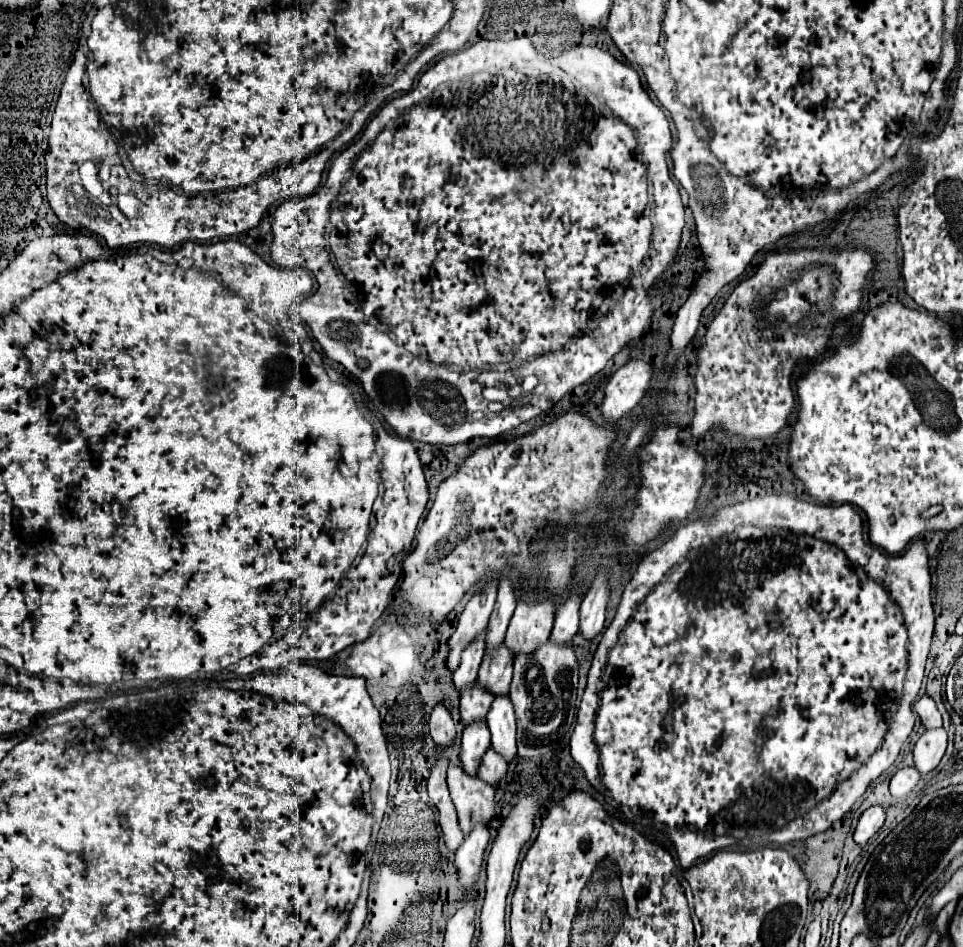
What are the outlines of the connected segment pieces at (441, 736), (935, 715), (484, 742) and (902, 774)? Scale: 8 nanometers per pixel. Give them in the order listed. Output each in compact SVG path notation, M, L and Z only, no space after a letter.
M437 704L433 708L433 714L429 718L429 730L431 730L431 738L437 746L441 748L449 748L455 742L455 722L449 714L449 710L443 704Z
M927 694L915 702L915 712L919 714L921 724L923 724L927 730L931 730L931 728L941 728L941 714L939 714L935 702L933 702Z
M485 722L465 726L463 738L461 738L459 760L461 760L461 768L469 776L477 776L481 758L489 750L489 746L491 746L491 736L489 736L489 728Z
M901 768L891 778L891 796L893 798L907 796L909 792L913 792L919 778L921 778L921 774L917 772L917 768Z

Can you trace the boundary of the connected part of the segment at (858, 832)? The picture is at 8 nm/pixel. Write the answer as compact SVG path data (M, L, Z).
M871 806L871 808L867 808L867 810L861 814L859 824L857 824L855 832L853 832L855 842L857 842L859 846L865 846L867 840L883 826L883 822L885 822L885 810L883 810L881 806Z

